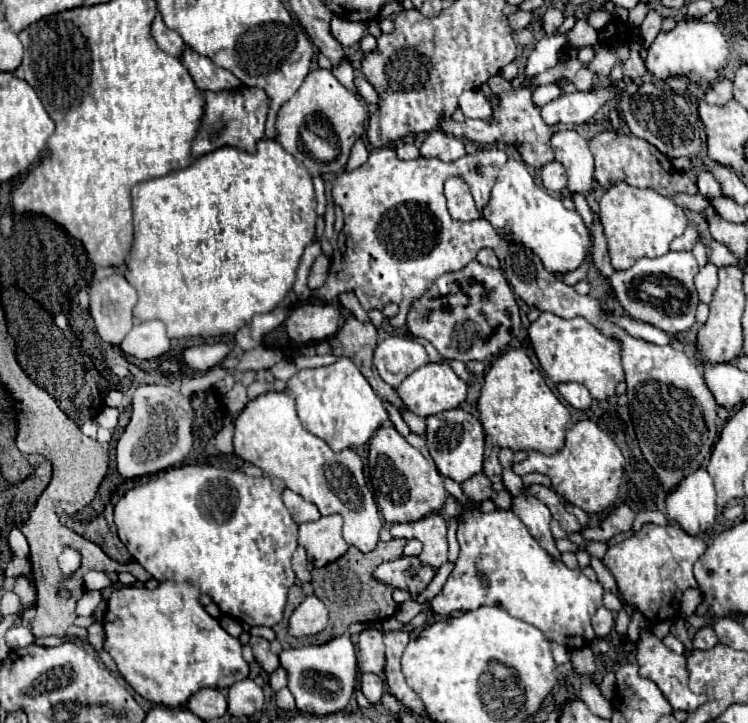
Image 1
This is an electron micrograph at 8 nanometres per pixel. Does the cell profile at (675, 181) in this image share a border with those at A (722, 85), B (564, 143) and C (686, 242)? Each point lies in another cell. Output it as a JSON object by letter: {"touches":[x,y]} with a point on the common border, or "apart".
{"A":"apart","B":{"touches":[593,158]},"C":"apart"}

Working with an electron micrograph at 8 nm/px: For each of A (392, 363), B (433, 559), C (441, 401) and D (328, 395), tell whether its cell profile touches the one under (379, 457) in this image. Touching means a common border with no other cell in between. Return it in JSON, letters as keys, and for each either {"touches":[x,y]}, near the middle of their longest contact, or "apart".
{"A":"apart","B":{"touches":[413,520]},"C":"apart","D":{"touches":[373,434]}}

